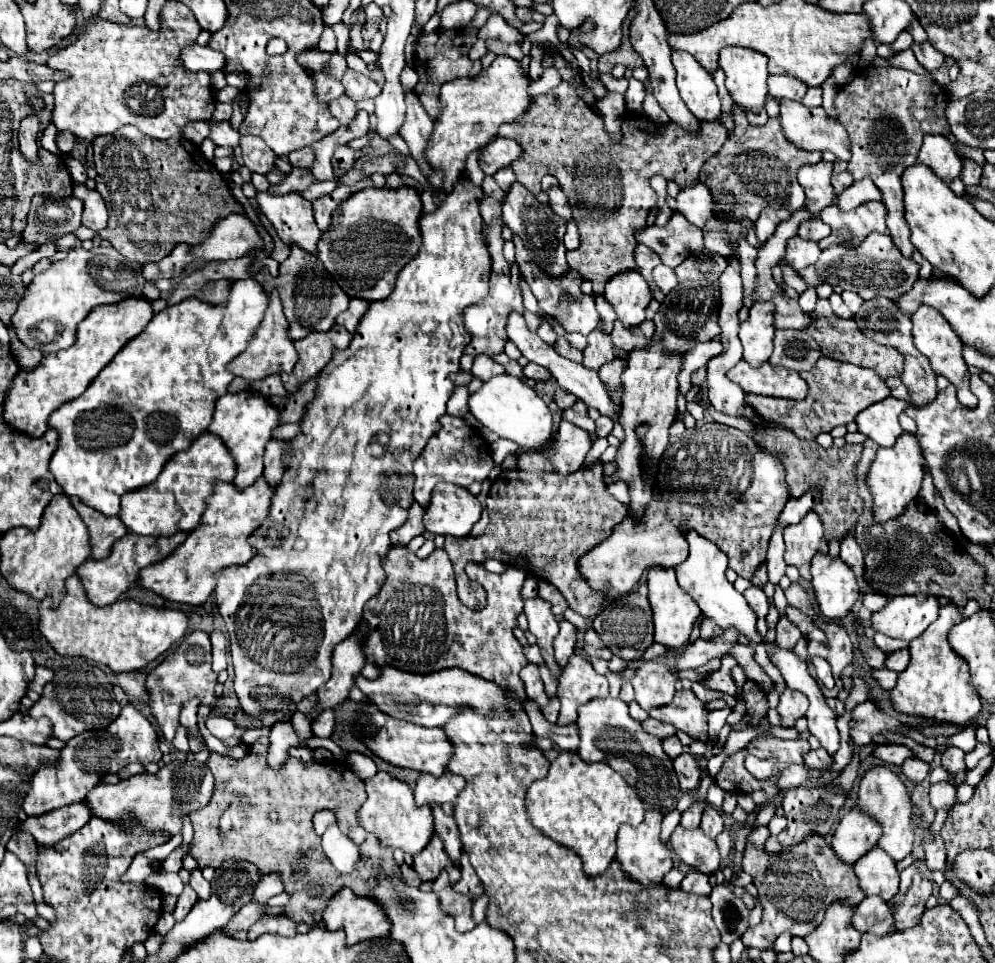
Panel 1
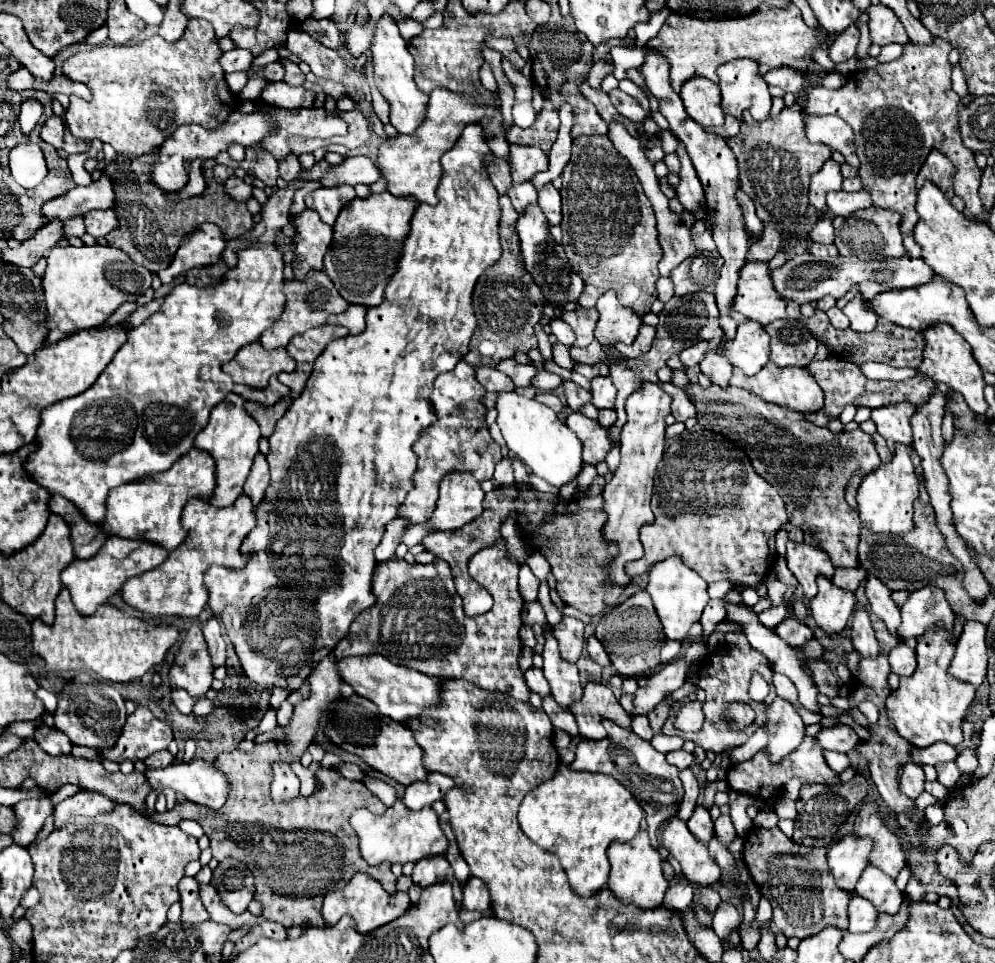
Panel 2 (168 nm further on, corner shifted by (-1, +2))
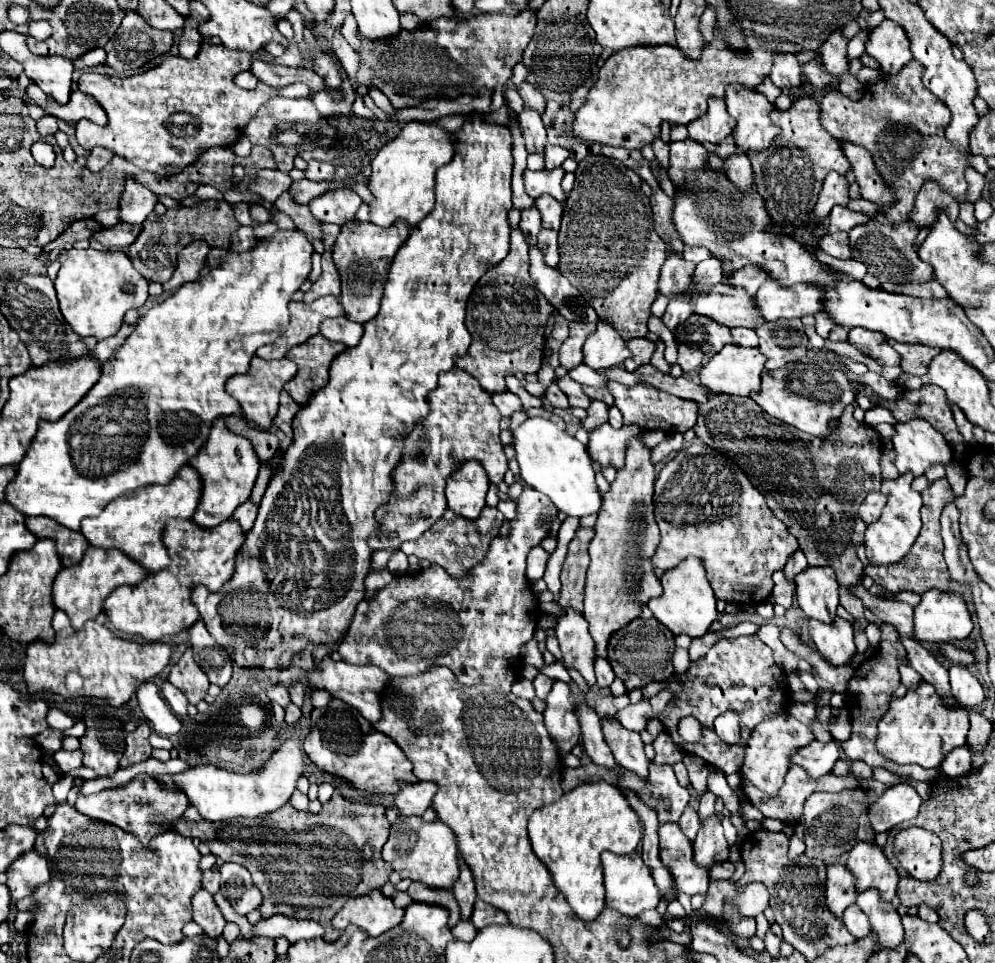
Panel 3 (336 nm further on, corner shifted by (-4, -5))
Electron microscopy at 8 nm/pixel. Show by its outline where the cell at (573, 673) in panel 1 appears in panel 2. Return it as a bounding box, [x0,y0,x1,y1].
[570,680,630,740]

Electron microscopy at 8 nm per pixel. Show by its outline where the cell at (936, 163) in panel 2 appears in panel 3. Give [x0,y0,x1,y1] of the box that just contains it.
[911,181,959,227]

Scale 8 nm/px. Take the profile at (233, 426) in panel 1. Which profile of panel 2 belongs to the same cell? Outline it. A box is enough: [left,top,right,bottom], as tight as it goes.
[194,392,260,506]

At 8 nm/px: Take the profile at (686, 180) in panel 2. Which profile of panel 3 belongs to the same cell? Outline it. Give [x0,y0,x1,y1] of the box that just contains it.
[667,141,707,185]

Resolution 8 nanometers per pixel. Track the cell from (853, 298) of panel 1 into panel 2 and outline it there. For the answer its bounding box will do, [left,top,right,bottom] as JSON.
[844,296,878,330]

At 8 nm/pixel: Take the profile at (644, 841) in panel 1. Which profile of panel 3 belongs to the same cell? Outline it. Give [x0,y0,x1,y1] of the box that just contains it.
[601,853,661,917]

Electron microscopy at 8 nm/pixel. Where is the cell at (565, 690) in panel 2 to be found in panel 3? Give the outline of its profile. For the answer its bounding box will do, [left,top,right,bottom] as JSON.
[543,681,581,757]

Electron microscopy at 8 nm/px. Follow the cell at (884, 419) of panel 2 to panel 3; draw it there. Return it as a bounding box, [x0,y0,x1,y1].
[893,419,953,477]

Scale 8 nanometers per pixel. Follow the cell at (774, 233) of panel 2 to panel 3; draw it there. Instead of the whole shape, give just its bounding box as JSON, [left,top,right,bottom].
[727,265,767,295]

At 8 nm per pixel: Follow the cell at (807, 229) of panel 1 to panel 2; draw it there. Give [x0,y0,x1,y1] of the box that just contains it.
[810,218,834,244]

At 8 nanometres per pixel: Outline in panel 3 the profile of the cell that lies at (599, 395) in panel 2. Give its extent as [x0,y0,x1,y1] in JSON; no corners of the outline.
[581,401,607,431]

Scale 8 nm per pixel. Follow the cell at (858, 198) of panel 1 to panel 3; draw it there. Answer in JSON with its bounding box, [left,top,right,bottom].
[827,207,869,233]

